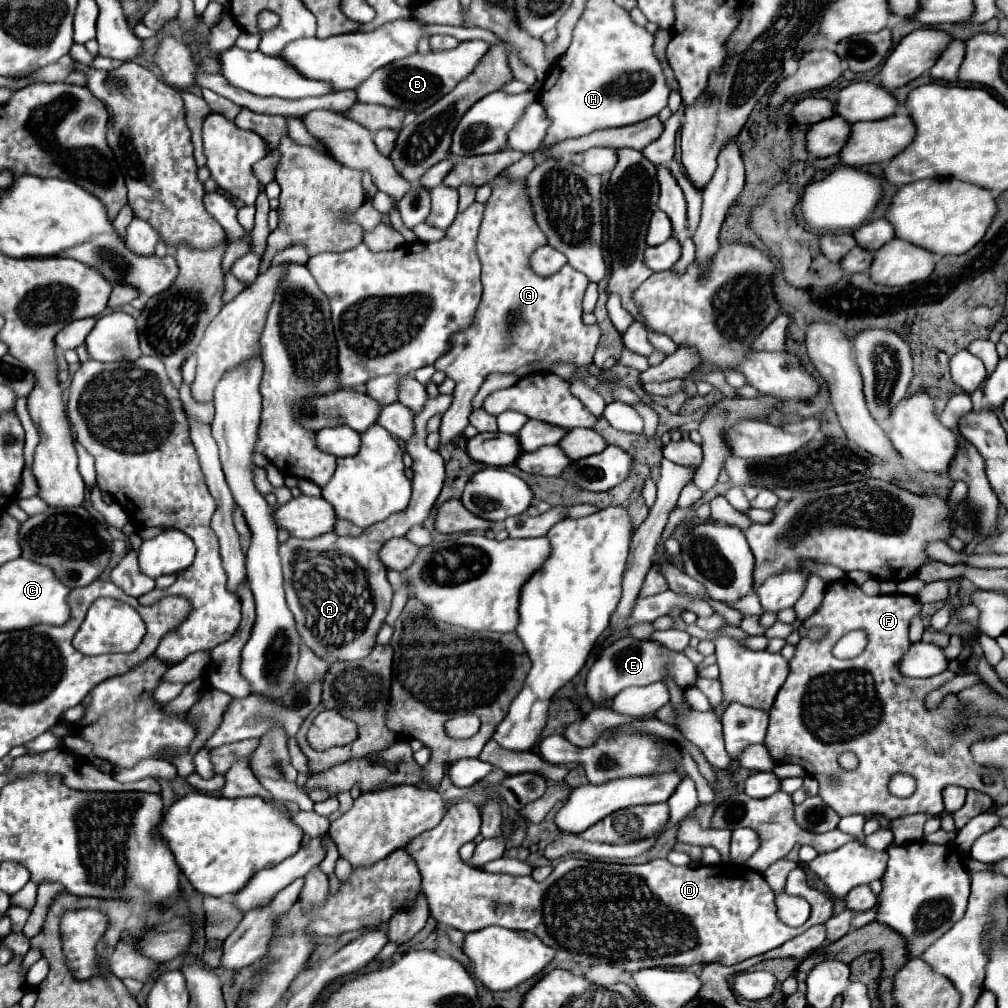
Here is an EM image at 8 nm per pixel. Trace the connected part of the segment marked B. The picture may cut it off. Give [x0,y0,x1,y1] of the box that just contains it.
[359,40,491,112]

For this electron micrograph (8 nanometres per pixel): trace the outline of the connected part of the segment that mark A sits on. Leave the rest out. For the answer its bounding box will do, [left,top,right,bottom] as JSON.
[279,396,451,662]

